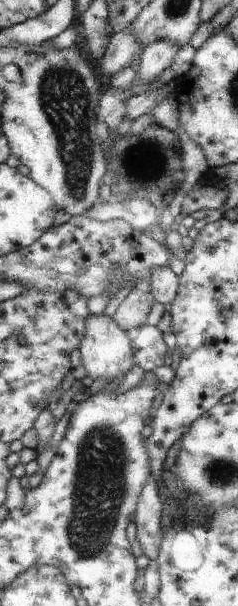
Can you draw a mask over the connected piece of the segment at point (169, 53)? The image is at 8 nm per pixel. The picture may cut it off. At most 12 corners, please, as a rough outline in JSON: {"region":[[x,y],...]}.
{"region":[[149,44],[139,58],[143,84],[172,66],[182,45]]}

